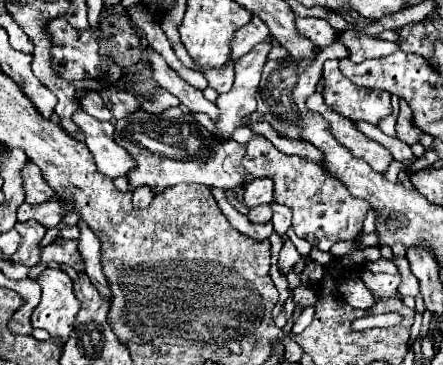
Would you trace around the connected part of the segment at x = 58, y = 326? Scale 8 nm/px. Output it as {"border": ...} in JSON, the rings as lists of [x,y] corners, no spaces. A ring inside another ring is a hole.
{"border":[[[46,267],[38,283],[42,287],[42,301],[32,313],[32,325],[46,329],[50,337],[64,345],[72,331],[74,315],[80,309],[80,301],[72,291],[72,279],[58,267]]]}

